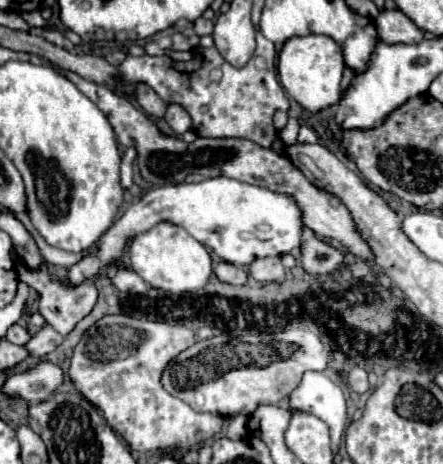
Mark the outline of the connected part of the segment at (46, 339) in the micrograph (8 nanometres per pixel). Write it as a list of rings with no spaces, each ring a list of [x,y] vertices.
[[[44,326],[38,334],[32,336],[32,340],[26,344],[26,350],[36,356],[36,358],[44,358],[48,356],[50,352],[54,352],[60,344],[64,342],[64,336],[58,334],[54,328],[50,326]]]

